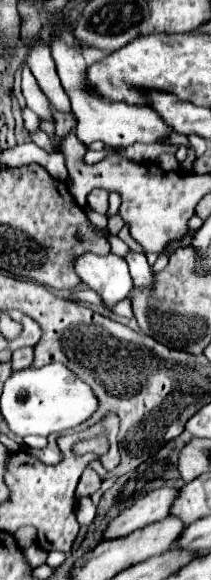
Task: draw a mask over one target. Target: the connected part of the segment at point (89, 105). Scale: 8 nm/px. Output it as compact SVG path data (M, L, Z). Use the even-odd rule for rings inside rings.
M58 36L52 42L52 58L56 62L56 70L62 80L62 86L66 90L66 94L70 96L72 110L78 118L76 136L86 146L90 146L96 140L102 140L106 146L130 146L136 142L154 144L154 142L162 142L162 140L170 138L170 134L174 132L170 126L166 126L166 122L160 118L160 114L152 108L130 106L124 102L106 102L106 100L94 96L90 92L90 88L86 86L86 68L88 66L82 58L82 48L78 48L78 44L70 44L68 36Z

